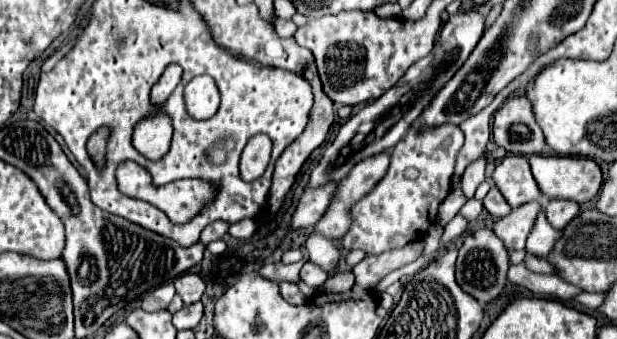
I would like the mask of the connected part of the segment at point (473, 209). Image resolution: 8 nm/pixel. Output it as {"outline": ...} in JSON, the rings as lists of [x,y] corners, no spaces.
{"outline":[[[467,200],[460,209],[460,214],[469,222],[475,220],[483,210],[483,203],[480,200]]]}

